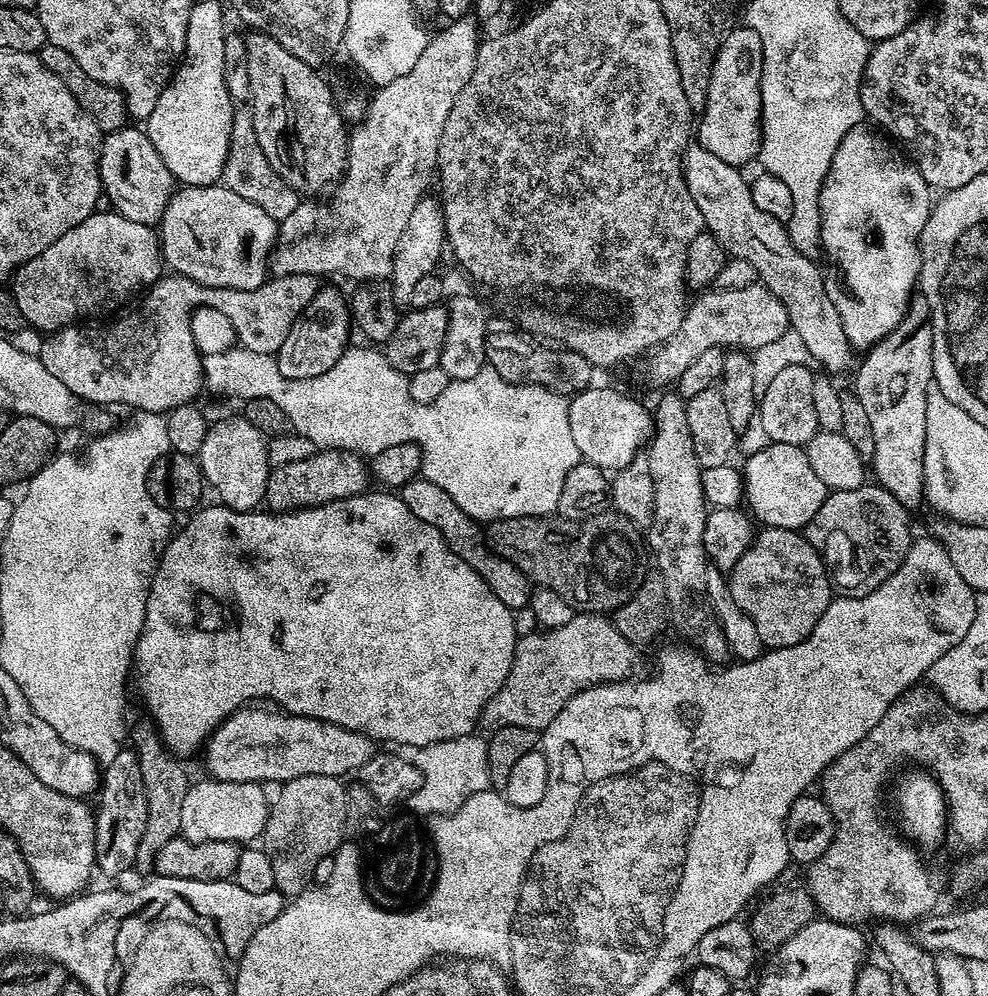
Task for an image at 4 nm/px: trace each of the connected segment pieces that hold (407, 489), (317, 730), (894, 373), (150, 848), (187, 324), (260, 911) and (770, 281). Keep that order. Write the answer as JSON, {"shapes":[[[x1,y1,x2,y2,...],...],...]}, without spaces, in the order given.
{"shapes":[[[417,478,402,485,398,495,417,518,422,518,422,522,430,522,430,526,434,526,434,530,438,530,438,534,446,538,450,550,454,550,454,554,462,558,462,562,466,562,470,570,474,570,482,577,486,586,490,586,490,590,498,594,499,600,506,607,515,610,530,604,534,591,532,581,526,578,526,574,522,574,522,570,518,570,514,562,506,562,506,558,499,556,488,545,485,529,473,520,470,514,466,514,466,510,462,510,458,502,454,502,454,498,450,498,450,494,446,494,446,490,442,490,440,484,436,484,433,480]],[[245,706,232,713,215,728,202,748,204,764,211,775,218,780,229,780,236,783,283,782,302,778,303,776,347,777,347,772,359,773,366,762,376,755,378,748,372,737,363,736,361,732,346,730,337,724,325,720,315,720,309,716,293,716,283,710,267,712,264,706]],[[909,314,905,316,900,325,890,333,884,340,880,340,879,343,873,344,871,348,867,349,864,361,859,364,855,369,856,372,856,385,854,385,854,391,856,396,862,402,863,408,866,410,866,414,870,417,870,426,874,430,874,454,870,461,870,467,876,471,874,476,875,483,884,488,890,494,894,494,894,498,898,498,898,502,902,502,904,507,912,510,919,500,925,499,924,494,924,451,926,450,926,394,933,387,934,381,932,379,932,326,931,323,926,322,920,316,915,314]],[[143,719,130,728,130,744,141,764,143,785,146,790,146,828,138,844,134,868,135,871,151,873,158,858,158,850,162,850,162,846,166,846,166,842,170,842,175,836,181,835,181,811,190,778,180,765,183,763,165,746,160,731,156,729,155,720]],[[175,274,161,275,160,279,155,284,151,285,143,293,144,301,133,310,129,316,120,316,113,324,104,324,99,328,99,323,88,322,83,326,69,326,66,328,60,328,58,331,45,335,44,345,38,349,38,355,42,366,46,366,46,370,50,370,50,374,54,374,54,378,58,378,58,382,62,382,62,386,66,386,66,390,70,390,72,395,79,398,81,401,89,400,90,403,96,404,92,406,108,406,104,404,125,404,128,408,136,408,140,412,159,412,161,414,167,414,172,411,173,408,182,406,183,404,193,403,197,398,196,395,201,391,205,391,206,383,204,379,204,362,200,355,200,352,196,349,196,343,192,337,192,314,198,308,213,308,214,310,222,310,222,314,226,314,226,318,230,318,230,326,234,326,236,331,236,339,239,347,249,348,254,350,254,354,266,354,267,356,275,356,280,351,282,342,286,342,286,334,290,334,290,330,295,326,297,320,301,316,307,313,310,302,318,290,322,287,322,280,319,276,311,276,310,274,286,274,285,276,272,276,265,280,261,288,255,288,254,290,234,290,233,288,211,288,205,284,199,284,194,282,190,278,185,276,177,276]],[[235,879,184,884,184,921,192,920,190,926,198,926,198,930,210,938,210,946,214,946,220,959,232,966,239,965,242,954,246,954,250,946,250,938,254,938,266,922,274,922,285,903,283,892,250,894]],[[698,142,685,150,682,163,684,181,690,190,690,198,694,198,698,210,702,210,705,229,711,232,714,238,718,238,718,242,729,257,748,260,750,266,754,266,759,283,768,288,770,294,774,294,774,298,782,302,782,306,786,306,789,325,802,336,817,365,825,364,832,372,844,372,848,367,851,369,854,349,852,343,846,338,842,318,838,318,838,306,834,306,830,298,826,287,826,276,820,273,820,268,816,265,817,261,811,256,802,255,797,250,787,227,781,221,770,218,770,214,765,214,763,210,758,210,758,206,754,206,749,181,747,179,744,181,744,176,740,173,743,171,737,165,722,162,722,158,710,154,710,150,706,150]]]}

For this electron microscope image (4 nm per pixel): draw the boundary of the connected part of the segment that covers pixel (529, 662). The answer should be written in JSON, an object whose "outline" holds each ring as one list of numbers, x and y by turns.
{"outline":[[580,612,570,622,557,628,539,630,528,637,517,639,514,658,510,666,510,674,506,674,506,682,500,692,486,702,480,715,479,727,485,728,488,734,502,730,506,726,522,726,533,730,543,730,558,718,558,714,570,698,574,698,582,690,593,688,599,684,615,684,629,679,633,675,632,667,636,664,637,645,631,644,622,634,618,634,615,623,607,615]]}

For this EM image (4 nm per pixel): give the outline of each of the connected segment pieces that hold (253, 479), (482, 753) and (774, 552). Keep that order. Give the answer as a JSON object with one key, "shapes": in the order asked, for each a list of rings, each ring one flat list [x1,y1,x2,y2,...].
{"shapes":[[[240,414,215,421,209,427,198,453,198,463,203,479,216,490,225,507,250,512,265,501,270,471,267,441,267,437]],[[464,735,462,738,443,740,413,751,411,762,423,775,422,786,406,801,407,808,427,818,447,816,465,804,468,797,489,789,488,743,481,735]],[[761,527,755,533,746,554,738,558,726,579,729,594,740,610,754,622,754,627,768,650,798,646,798,642,802,642,812,633,814,626,818,626,822,614,826,614,834,599,834,585,829,577,828,567,822,562,818,550,814,550,807,535,801,534,795,528]]]}

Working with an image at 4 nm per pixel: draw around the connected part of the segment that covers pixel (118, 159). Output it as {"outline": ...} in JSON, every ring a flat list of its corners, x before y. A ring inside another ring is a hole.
{"outline":[[125,126,103,137,100,146,100,186,106,200,112,203,109,205,121,216,130,218,130,222,156,226,163,218,168,198,174,191,174,177,168,172,166,162,162,162,158,150,154,150,147,131,140,129,139,132,138,129,132,127,136,126]]}

